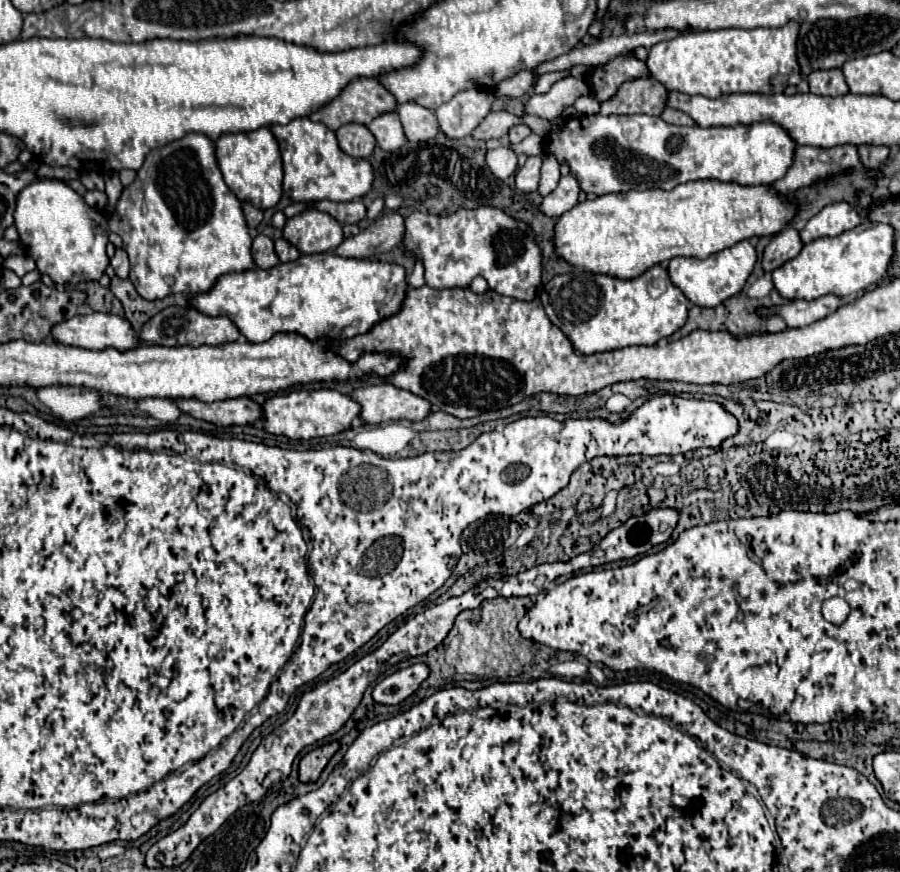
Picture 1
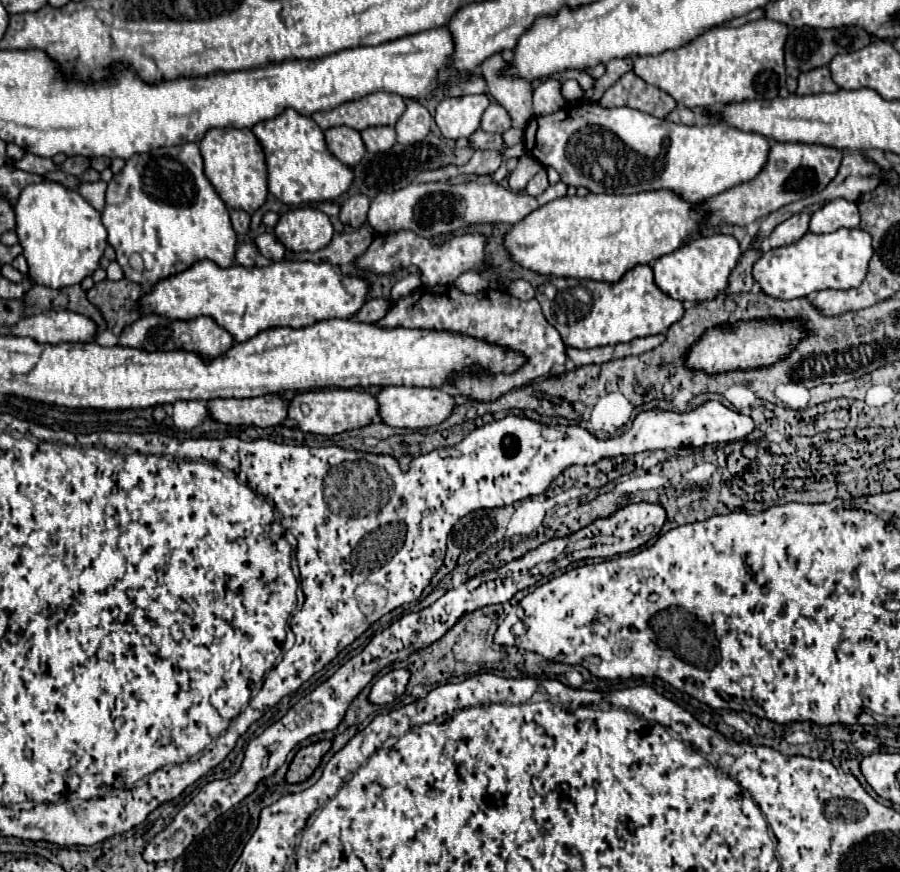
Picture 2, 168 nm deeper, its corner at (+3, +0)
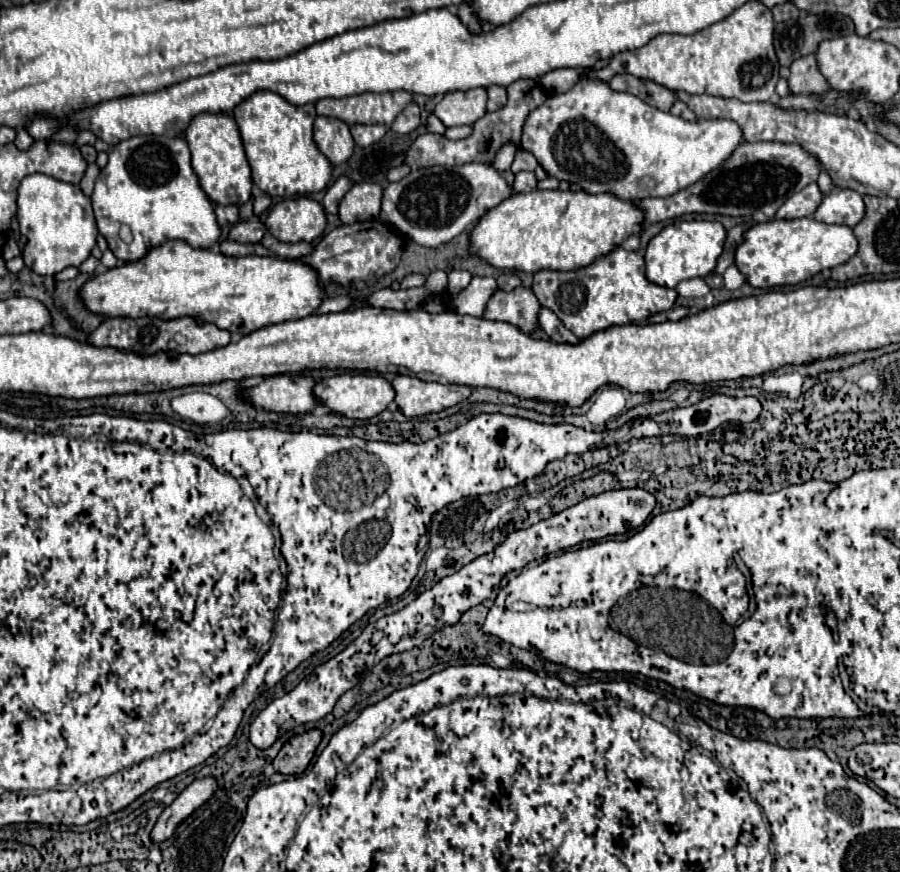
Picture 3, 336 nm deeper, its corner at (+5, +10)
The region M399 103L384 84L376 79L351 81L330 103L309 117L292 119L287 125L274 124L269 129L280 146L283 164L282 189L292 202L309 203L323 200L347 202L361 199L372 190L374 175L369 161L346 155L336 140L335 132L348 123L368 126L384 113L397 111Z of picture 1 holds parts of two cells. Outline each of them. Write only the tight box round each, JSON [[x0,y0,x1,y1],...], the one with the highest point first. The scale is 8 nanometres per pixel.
[[309,78,399,132],[269,117,374,202]]

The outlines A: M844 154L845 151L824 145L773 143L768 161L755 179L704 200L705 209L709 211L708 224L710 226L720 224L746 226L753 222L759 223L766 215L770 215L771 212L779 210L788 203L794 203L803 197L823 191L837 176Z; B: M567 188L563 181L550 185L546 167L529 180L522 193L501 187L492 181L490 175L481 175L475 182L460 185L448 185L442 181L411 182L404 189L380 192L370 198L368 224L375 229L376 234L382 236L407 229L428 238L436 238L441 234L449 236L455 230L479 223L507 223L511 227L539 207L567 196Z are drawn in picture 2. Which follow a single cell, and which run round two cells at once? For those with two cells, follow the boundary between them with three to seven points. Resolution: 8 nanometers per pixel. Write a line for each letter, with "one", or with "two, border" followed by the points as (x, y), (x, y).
A: one
B: two, border (550, 186), (536, 195), (525, 192)

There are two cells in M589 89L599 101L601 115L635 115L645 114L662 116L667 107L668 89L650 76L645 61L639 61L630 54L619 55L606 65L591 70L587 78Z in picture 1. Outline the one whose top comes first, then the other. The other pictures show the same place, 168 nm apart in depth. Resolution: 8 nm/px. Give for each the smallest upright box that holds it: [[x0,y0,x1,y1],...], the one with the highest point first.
[[587,54,650,105],[599,76,668,116]]

